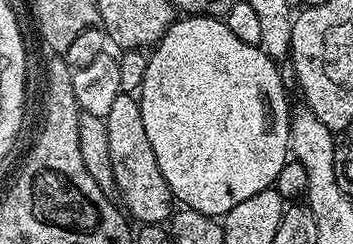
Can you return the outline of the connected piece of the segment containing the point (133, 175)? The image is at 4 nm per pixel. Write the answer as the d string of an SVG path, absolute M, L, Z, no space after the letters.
M122 93L119 97L115 97L115 102L111 105L111 113L105 115L104 121L107 125L107 142L111 149L111 169L115 173L115 191L116 194L121 194L120 202L128 218L133 221L138 219L136 222L141 225L164 224L175 210L175 200L163 173L159 173L159 165L155 161L155 149L151 149L151 141L147 141L147 129L143 129L140 102L132 94Z

